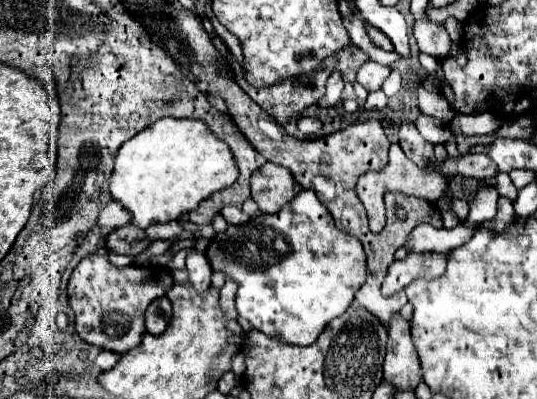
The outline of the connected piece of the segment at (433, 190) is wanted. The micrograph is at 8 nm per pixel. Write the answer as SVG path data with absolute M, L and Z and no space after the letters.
M393 143L391 149L389 149L389 165L385 165L385 169L381 171L367 171L363 173L359 179L357 179L357 195L361 199L361 203L365 205L367 209L367 217L369 217L369 229L373 233L379 233L385 225L385 209L383 209L383 195L387 191L393 191L393 193L405 193L405 195L413 195L413 197L423 197L427 201L437 201L443 197L443 193L451 193L449 185L447 185L447 179L443 177L437 177L435 173L425 173L423 169L419 169L417 165L413 165L413 161L409 161L405 157L405 153L401 151L399 143Z

